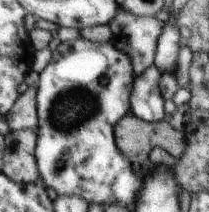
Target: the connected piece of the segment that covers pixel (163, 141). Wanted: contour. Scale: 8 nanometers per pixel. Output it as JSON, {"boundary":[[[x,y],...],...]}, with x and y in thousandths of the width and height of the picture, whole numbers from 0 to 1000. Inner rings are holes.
{"boundary":[[[612,533],[565,585],[545,590],[545,660],[565,708],[627,769],[713,778],[708,731],[737,693],[766,693],[823,741],[861,750],[895,693],[885,623],[842,618],[794,571],[713,580]]]}

